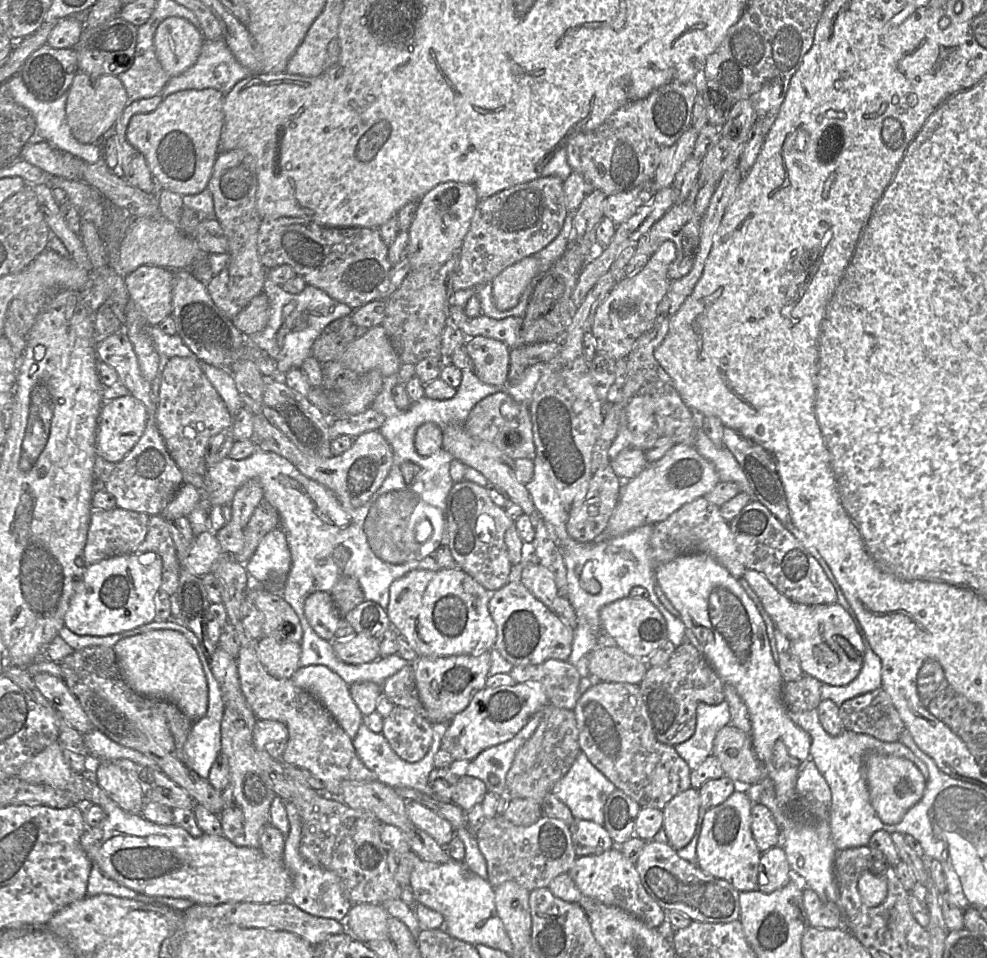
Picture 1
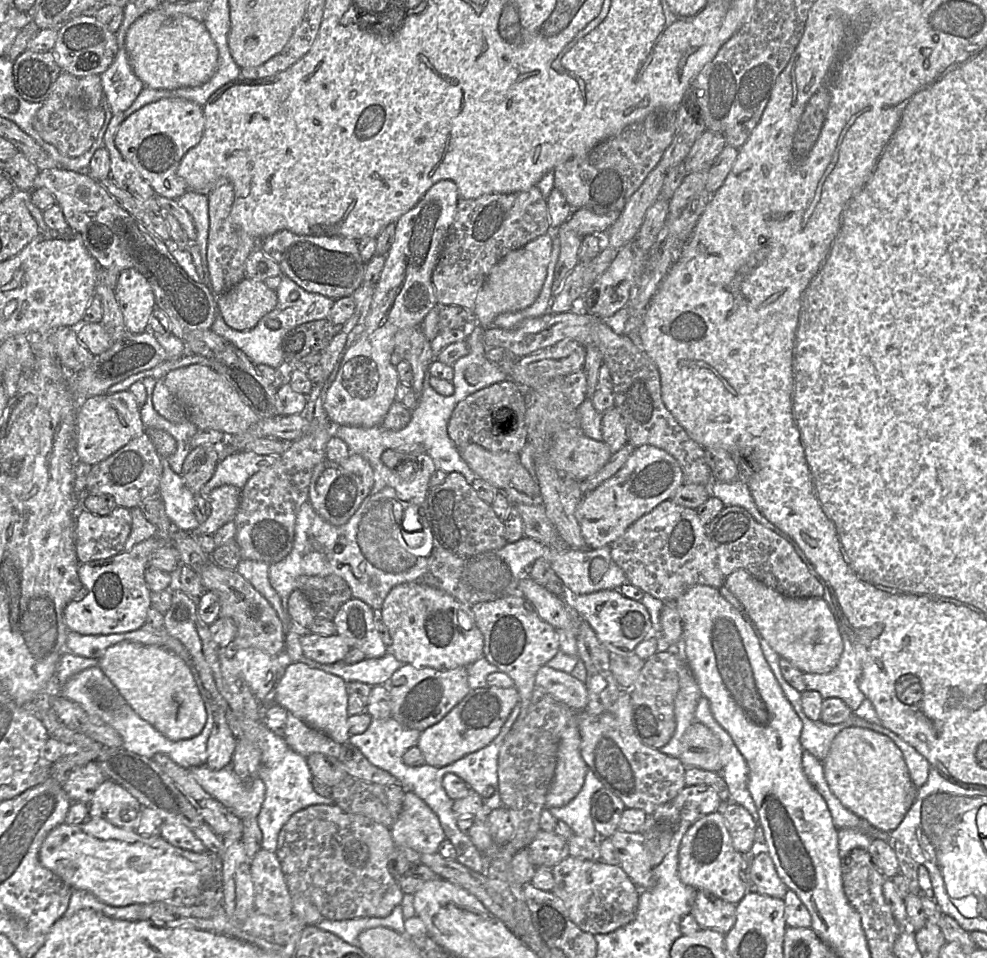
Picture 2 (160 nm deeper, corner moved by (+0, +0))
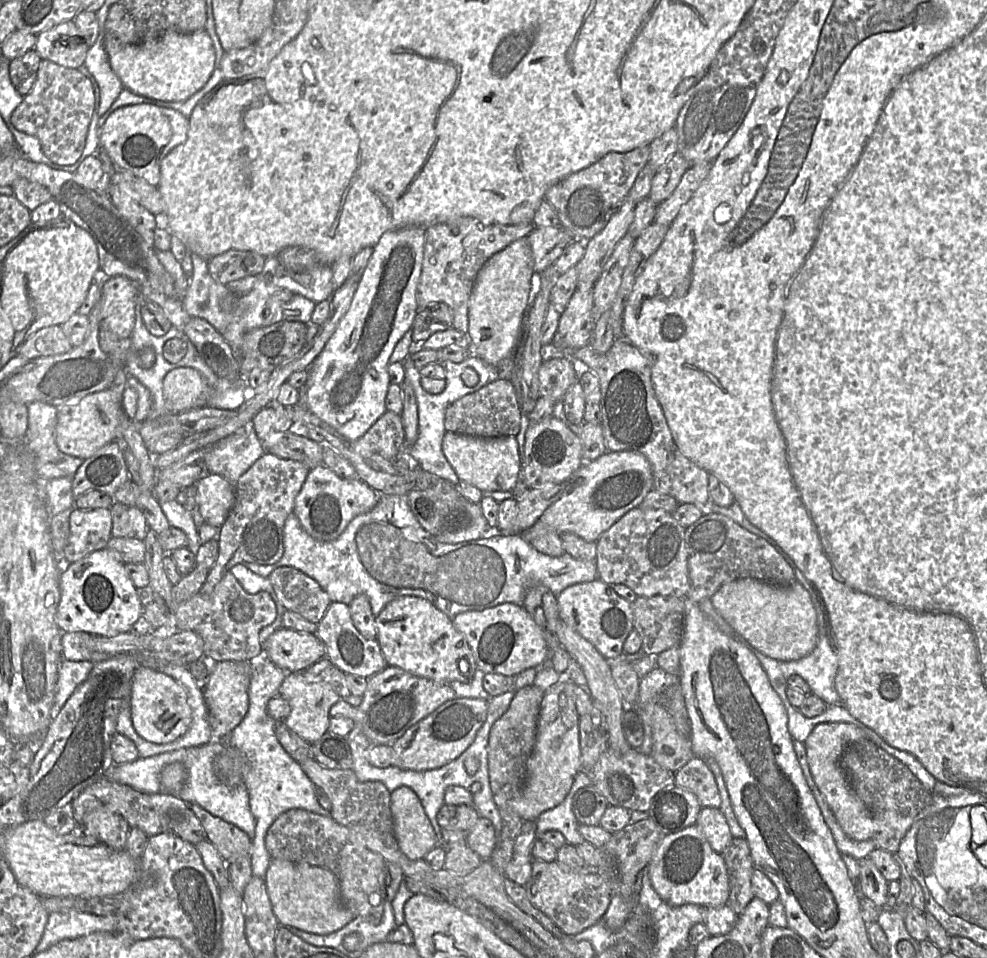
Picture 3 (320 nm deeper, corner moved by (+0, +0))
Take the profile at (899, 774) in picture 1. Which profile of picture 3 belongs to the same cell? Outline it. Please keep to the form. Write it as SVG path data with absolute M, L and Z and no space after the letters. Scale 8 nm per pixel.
M845 722L822 723L817 725L803 742L812 777L824 796L829 808L844 833L856 841L868 840L874 834L873 819L861 799L847 781L840 760L845 749L852 743L867 739L865 731L854 724Z

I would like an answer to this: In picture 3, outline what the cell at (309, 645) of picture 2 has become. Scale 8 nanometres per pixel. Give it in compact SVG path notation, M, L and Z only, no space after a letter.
M281 627L263 643L264 656L287 673L302 672L325 657L325 646L315 635Z

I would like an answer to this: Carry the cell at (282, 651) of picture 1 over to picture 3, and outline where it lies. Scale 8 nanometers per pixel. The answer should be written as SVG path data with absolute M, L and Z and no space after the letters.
M225 660L213 663L202 694L207 708L207 718L214 739L232 731L248 711L248 687L253 672L253 664Z

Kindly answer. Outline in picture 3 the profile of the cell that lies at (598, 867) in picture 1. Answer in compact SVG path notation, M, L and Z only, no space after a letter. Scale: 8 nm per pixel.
M532 858L532 874L524 887L530 902L547 915L566 935L574 936L602 920L612 896L603 879L596 873L565 871L557 861Z

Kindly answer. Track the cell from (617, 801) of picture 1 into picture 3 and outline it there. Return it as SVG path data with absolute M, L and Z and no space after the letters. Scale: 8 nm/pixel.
M594 784L579 789L572 798L572 810L579 824L599 826L608 806Z

